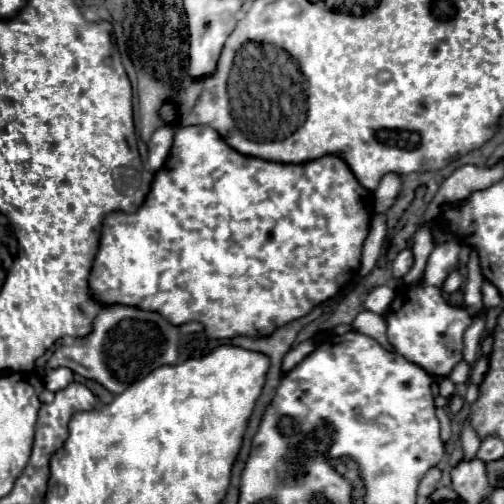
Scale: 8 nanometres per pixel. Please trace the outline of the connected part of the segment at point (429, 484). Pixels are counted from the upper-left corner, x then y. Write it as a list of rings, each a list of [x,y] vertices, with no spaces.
[[[431,468],[425,476],[423,476],[423,480],[419,482],[419,488],[417,488],[417,496],[429,496],[435,488],[437,488],[437,484],[439,484],[439,480],[441,480],[441,470],[439,468]]]

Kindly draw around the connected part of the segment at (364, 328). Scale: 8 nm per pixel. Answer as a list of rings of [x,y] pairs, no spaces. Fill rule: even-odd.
[[[363,310],[357,314],[357,318],[353,320],[353,328],[361,334],[367,334],[371,338],[375,338],[381,346],[385,346],[387,350],[391,350],[389,342],[387,342],[387,322],[383,314],[375,314],[369,310]]]

